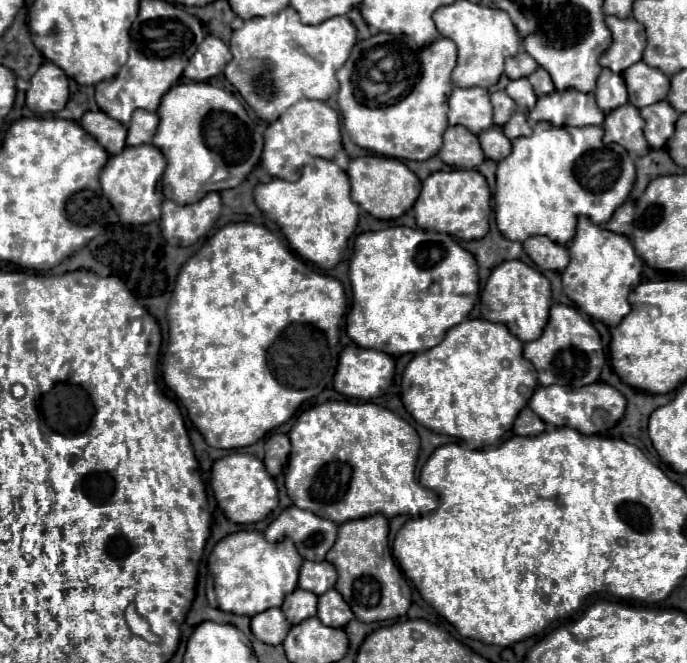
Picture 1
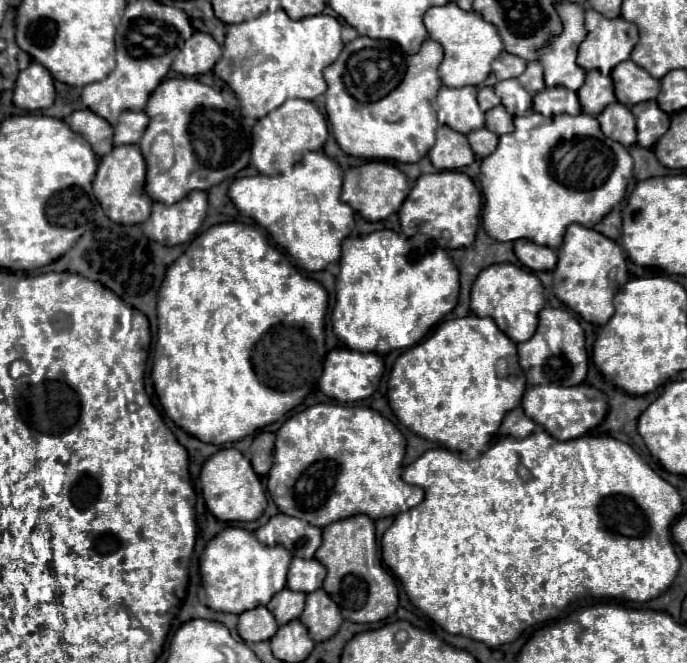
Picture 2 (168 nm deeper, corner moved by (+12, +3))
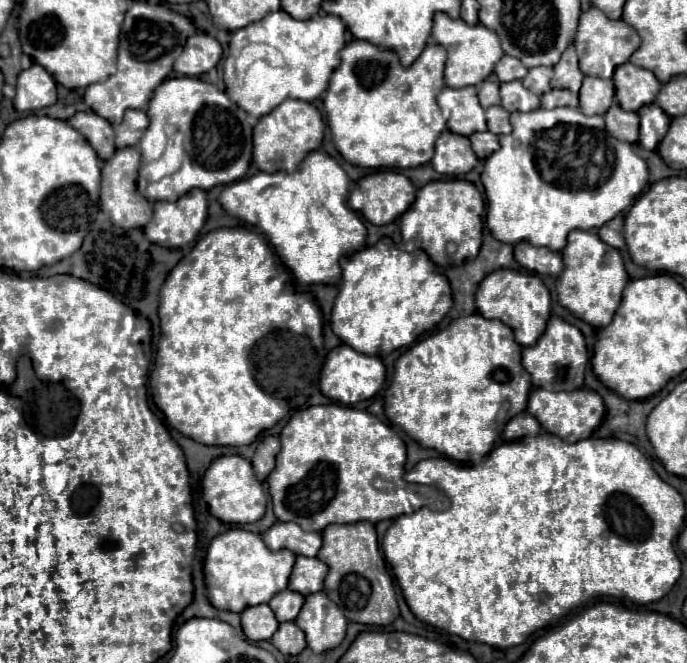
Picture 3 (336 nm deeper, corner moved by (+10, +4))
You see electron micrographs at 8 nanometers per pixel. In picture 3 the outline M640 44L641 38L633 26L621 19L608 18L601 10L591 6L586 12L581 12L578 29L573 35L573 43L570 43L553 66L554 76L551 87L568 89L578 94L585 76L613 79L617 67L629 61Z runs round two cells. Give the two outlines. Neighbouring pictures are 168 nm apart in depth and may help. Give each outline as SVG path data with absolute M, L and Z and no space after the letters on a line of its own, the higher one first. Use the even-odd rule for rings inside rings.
M591 6L586 12L581 12L573 44L579 58L579 68L585 76L613 79L617 67L629 61L630 56L639 48L641 38L638 31L624 20L608 18L601 10Z
M573 43L561 54L559 61L553 66L553 71L553 89L568 89L573 93L579 93L585 75L579 68L579 58Z

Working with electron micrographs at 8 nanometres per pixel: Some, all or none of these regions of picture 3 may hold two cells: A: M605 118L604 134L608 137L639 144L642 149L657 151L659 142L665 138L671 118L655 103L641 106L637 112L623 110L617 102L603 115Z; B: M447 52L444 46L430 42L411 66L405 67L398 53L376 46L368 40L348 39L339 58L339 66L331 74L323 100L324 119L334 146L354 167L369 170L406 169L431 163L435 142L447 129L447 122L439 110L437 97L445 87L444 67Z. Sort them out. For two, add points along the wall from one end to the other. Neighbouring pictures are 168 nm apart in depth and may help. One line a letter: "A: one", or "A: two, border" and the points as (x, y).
A: two, border (637, 112), (638, 138), (636, 141), (638, 143)
B: one

